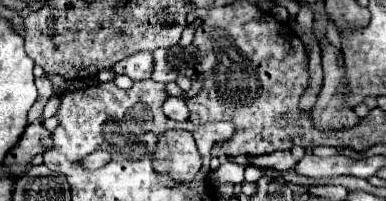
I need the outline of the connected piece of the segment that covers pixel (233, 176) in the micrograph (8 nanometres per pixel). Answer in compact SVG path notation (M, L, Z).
M227 161L227 163L221 165L221 169L213 171L213 173L209 175L209 179L211 179L213 185L221 185L221 183L227 183L227 181L239 185L239 183L243 183L243 171L245 171L247 165L249 165L249 163Z

